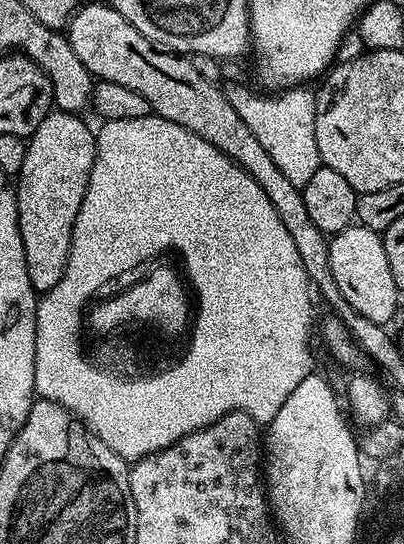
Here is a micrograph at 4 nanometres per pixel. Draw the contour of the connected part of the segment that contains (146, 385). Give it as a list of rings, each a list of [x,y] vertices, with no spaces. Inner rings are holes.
[[[151,114],[144,118],[107,120],[101,126],[103,128],[99,127],[96,132],[98,149],[92,166],[92,174],[88,178],[88,190],[84,194],[84,202],[80,202],[80,214],[76,214],[76,226],[72,226],[72,246],[68,250],[68,262],[64,266],[64,276],[60,278],[60,282],[56,282],[56,286],[52,286],[52,290],[38,296],[38,305],[36,306],[35,393],[43,400],[51,400],[68,409],[71,414],[77,416],[91,432],[94,432],[100,438],[100,442],[104,442],[104,446],[108,446],[108,450],[112,450],[119,458],[127,462],[142,460],[145,456],[156,454],[160,450],[172,446],[180,438],[184,438],[201,428],[206,428],[229,412],[243,412],[251,416],[259,426],[268,426],[272,422],[272,418],[276,418],[280,406],[284,406],[288,394],[292,394],[292,390],[296,390],[296,386],[300,386],[300,382],[304,382],[304,378],[311,375],[310,323],[314,320],[314,304],[310,301],[311,280],[305,272],[304,262],[300,260],[299,250],[296,250],[296,242],[292,242],[292,237],[288,234],[288,229],[284,227],[284,222],[280,222],[280,214],[276,214],[276,206],[272,206],[272,202],[268,202],[268,194],[264,194],[264,190],[260,190],[258,183],[235,160],[228,158],[228,154],[216,150],[216,146],[212,146],[212,142],[204,142],[204,138],[192,134],[192,130],[184,130],[184,126],[176,126],[176,122],[168,122],[163,116]],[[108,278],[110,278],[110,288],[104,296],[100,296],[100,306],[94,308],[94,310],[81,312],[82,304],[86,304],[86,296],[90,296],[90,292],[94,292],[94,288],[98,288],[98,284],[102,284],[102,280]],[[112,366],[122,366],[122,372],[126,376],[121,376],[118,372],[109,372],[106,369]]]

